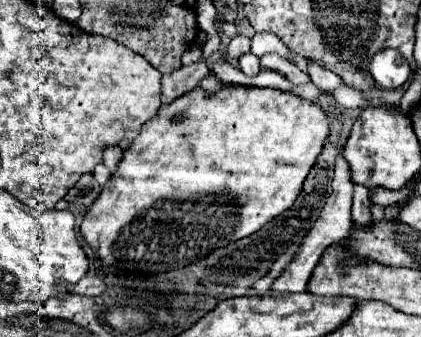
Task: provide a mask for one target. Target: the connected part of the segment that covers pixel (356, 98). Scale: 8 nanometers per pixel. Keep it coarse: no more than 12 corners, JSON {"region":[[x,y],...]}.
{"region":[[350,87],[334,89],[332,97],[344,109],[364,109],[362,93]]}

